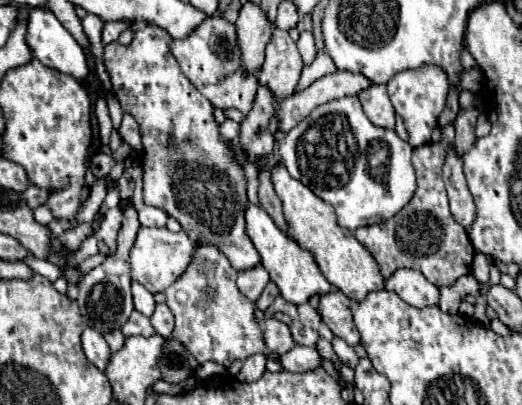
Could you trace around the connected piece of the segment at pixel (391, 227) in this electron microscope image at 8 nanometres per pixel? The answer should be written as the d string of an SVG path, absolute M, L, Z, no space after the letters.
M454 126L444 128L444 140L440 144L428 142L424 146L414 148L412 152L412 166L416 172L418 188L412 200L400 210L400 214L392 216L390 220L358 228L354 232L356 240L372 254L378 262L378 268L384 278L388 278L398 268L412 268L426 276L428 282L434 286L446 286L456 282L460 276L470 274L472 260L474 260L474 246L468 238L468 232L452 218L448 210L448 196L442 182L442 164L448 146L452 144Z

